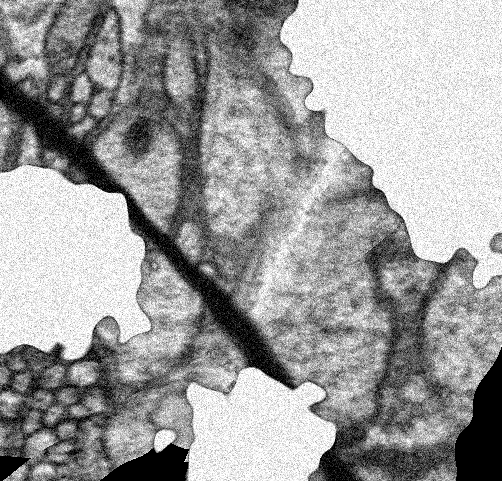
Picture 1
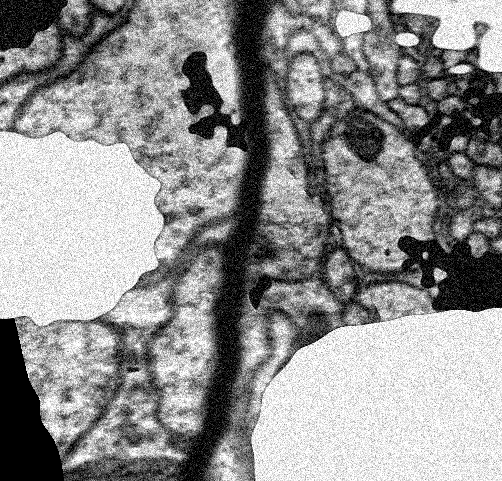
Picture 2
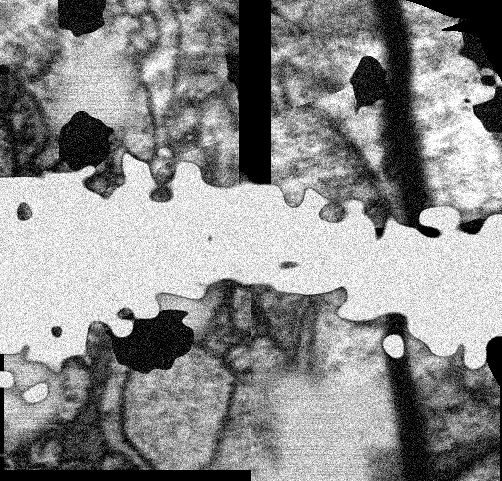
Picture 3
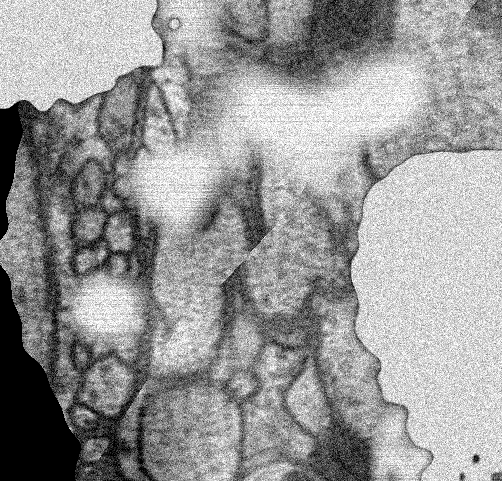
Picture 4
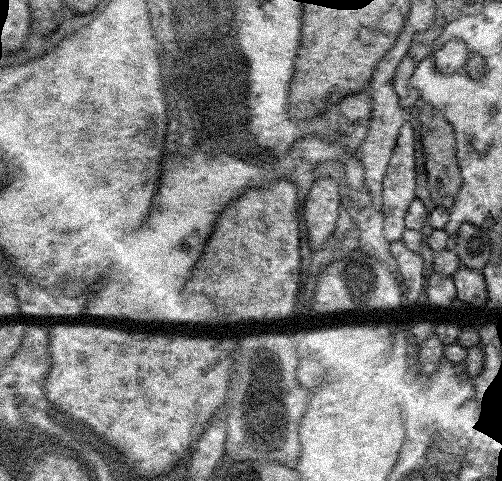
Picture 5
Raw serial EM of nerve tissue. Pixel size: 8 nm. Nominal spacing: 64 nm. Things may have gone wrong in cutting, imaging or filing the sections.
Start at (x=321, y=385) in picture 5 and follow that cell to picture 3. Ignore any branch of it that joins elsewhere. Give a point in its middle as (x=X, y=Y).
(x=240, y=358)

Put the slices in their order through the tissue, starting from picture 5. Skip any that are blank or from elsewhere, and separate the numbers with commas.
5, 2, 4, 1, 3

